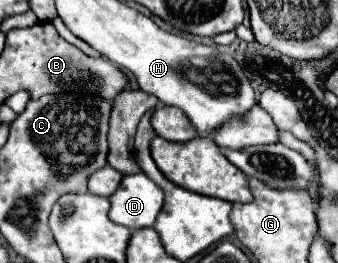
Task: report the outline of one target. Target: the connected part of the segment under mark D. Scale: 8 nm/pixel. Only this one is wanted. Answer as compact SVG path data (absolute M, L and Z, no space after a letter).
M125 175L117 191L109 197L109 219L131 231L153 227L163 207L163 191L145 175Z

